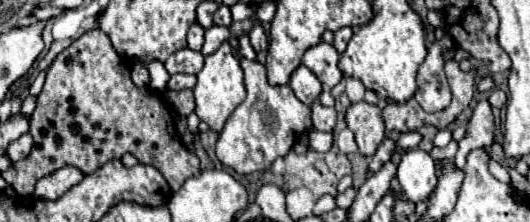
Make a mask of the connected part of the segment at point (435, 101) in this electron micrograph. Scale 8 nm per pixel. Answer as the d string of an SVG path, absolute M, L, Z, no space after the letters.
M448 34L440 42L434 42L428 46L428 56L418 68L418 90L414 98L426 112L440 112L450 104L450 88L446 84L444 76L444 58L442 52L446 48L452 48L454 40L450 40Z

